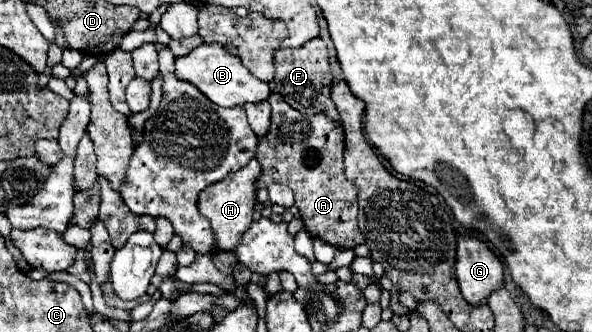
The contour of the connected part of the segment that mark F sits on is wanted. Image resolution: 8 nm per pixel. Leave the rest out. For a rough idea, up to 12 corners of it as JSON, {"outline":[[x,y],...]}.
{"outline":[[313,38],[277,50],[275,84],[303,114],[327,112],[331,100],[327,46]]}

